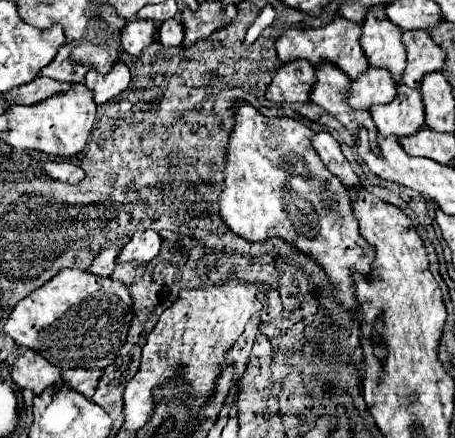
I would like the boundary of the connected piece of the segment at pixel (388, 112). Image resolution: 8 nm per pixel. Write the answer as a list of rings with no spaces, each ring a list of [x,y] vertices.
[[[398,86],[392,104],[378,104],[370,108],[374,124],[382,136],[410,136],[424,124],[424,104],[420,100],[420,90]]]

